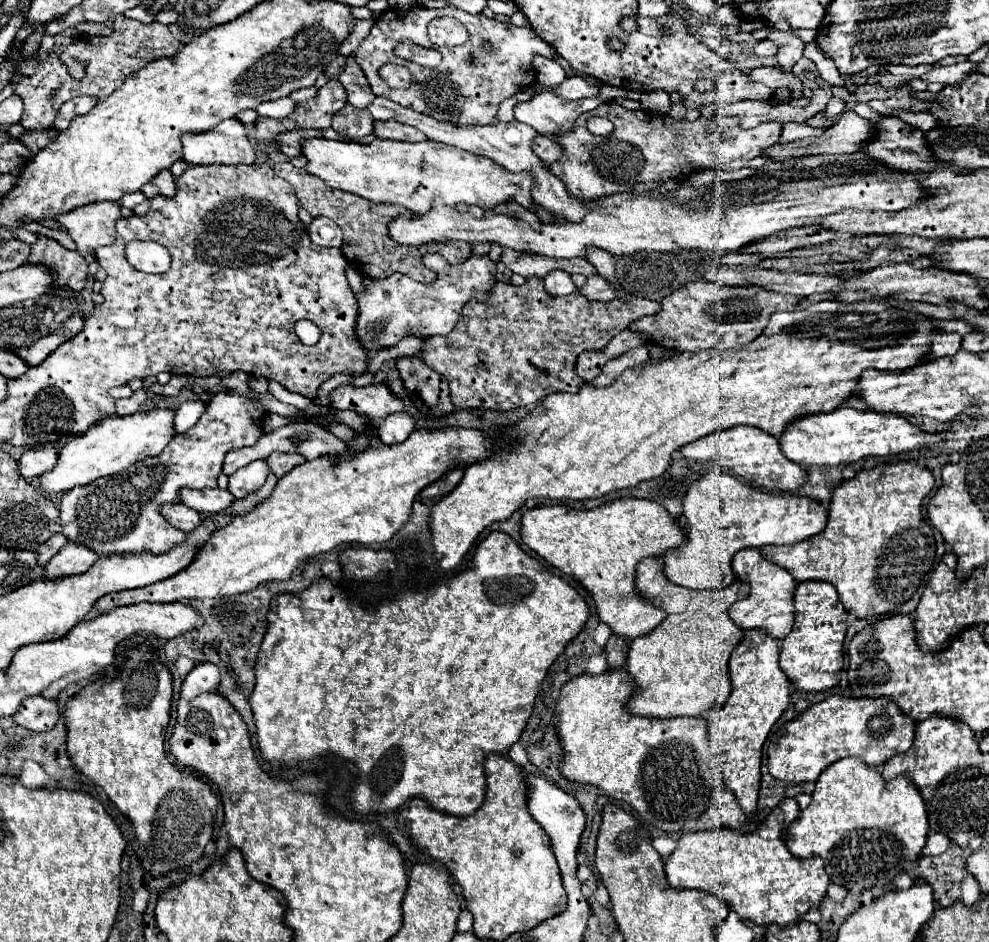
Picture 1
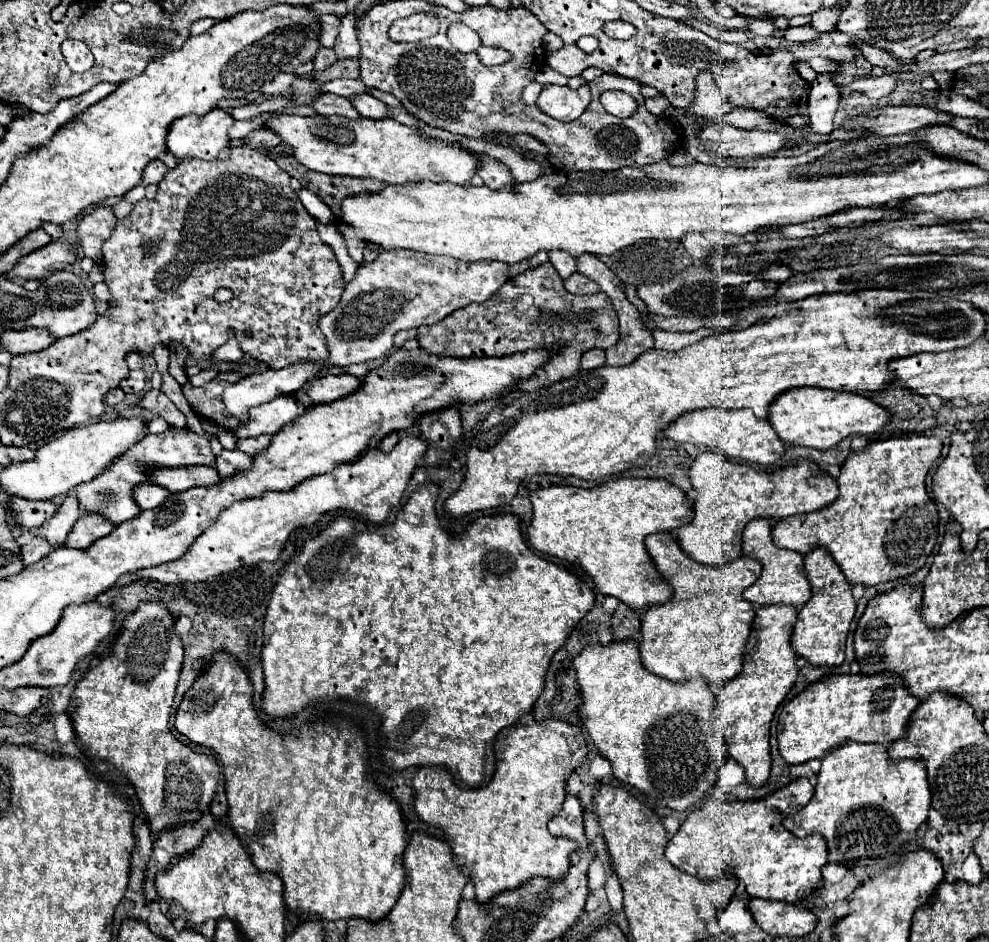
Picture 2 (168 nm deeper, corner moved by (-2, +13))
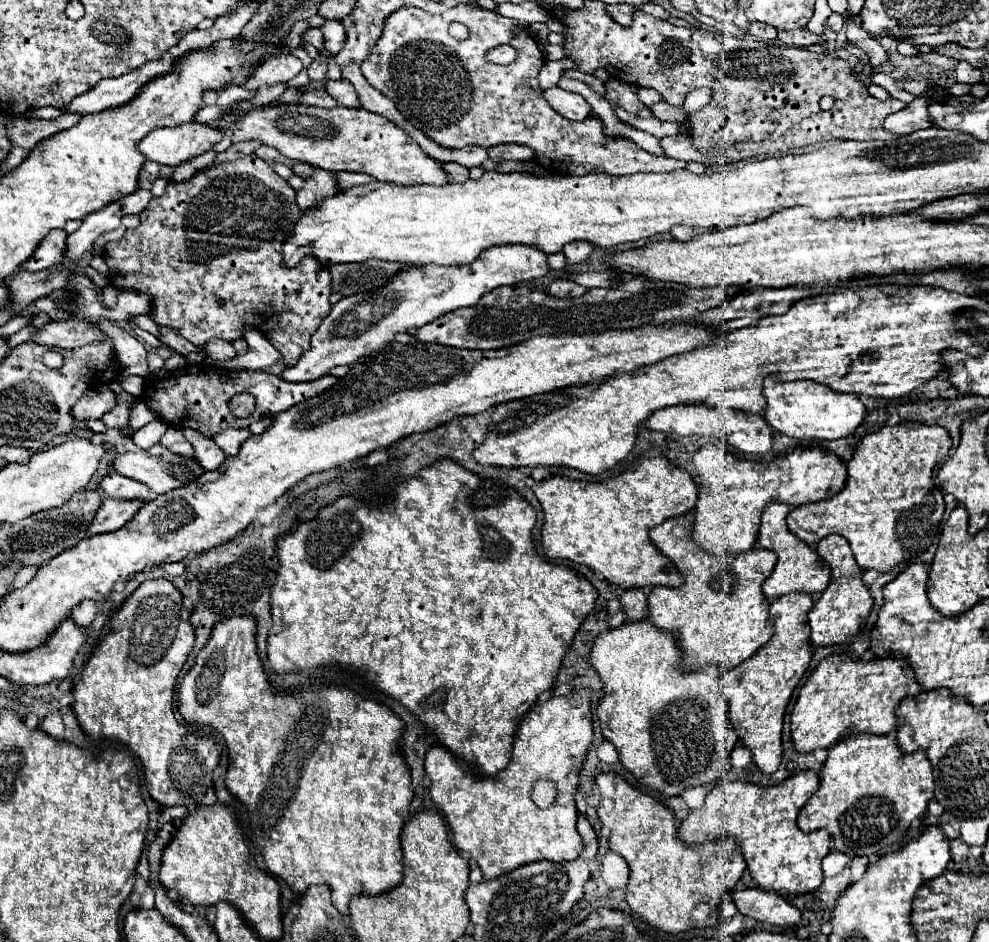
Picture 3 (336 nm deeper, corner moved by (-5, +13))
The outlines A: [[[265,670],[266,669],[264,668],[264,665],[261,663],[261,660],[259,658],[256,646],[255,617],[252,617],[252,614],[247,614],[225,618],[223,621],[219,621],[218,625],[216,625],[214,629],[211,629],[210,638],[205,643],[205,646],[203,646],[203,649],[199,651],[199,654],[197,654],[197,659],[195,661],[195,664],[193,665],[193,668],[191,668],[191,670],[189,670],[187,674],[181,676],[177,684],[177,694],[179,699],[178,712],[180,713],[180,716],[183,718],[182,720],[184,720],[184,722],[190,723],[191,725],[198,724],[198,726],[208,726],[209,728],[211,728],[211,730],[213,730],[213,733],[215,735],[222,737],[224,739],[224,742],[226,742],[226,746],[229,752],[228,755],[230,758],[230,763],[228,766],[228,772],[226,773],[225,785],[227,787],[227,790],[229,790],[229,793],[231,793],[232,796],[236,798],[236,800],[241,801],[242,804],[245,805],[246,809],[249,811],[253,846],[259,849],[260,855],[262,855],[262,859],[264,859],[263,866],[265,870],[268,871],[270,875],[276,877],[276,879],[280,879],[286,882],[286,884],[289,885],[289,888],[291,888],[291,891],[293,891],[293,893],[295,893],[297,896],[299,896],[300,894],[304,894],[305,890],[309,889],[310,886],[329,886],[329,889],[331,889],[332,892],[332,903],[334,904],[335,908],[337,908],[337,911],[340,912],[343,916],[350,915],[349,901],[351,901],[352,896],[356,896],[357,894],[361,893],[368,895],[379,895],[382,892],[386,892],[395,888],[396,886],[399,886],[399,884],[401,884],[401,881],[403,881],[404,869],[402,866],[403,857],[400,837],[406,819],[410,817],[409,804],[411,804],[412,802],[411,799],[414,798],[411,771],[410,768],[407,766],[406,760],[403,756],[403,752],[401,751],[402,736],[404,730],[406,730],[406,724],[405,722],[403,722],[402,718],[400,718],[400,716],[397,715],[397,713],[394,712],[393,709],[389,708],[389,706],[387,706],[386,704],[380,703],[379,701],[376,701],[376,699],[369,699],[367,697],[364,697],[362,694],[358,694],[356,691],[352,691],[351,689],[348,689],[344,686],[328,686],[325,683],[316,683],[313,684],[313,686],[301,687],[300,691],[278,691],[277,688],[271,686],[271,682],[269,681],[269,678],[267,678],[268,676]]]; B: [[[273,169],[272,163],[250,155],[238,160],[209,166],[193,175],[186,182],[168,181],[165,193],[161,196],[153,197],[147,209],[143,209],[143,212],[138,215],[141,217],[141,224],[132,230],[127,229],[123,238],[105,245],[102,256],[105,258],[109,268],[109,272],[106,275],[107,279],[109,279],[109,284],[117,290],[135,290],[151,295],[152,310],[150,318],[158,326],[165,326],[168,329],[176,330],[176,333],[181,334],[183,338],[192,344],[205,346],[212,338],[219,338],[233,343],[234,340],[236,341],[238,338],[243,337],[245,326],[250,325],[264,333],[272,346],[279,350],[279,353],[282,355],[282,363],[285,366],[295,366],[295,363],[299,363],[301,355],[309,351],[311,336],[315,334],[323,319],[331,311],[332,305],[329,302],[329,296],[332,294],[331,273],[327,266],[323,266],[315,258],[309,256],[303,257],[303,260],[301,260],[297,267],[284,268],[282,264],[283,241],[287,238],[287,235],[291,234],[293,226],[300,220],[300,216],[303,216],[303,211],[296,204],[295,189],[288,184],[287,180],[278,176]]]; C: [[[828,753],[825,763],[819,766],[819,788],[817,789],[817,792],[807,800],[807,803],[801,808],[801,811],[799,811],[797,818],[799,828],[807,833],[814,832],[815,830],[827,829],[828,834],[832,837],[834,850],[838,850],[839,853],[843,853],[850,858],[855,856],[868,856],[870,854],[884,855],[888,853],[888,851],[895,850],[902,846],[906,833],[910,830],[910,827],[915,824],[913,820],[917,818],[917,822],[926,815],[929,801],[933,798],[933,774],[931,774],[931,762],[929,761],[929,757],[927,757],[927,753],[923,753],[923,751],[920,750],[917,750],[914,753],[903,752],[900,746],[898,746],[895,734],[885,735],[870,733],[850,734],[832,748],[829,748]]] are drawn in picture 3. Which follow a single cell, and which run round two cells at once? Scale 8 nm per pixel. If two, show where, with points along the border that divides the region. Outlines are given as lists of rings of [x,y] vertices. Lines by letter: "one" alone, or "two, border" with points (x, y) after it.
A: one
B: one
C: one

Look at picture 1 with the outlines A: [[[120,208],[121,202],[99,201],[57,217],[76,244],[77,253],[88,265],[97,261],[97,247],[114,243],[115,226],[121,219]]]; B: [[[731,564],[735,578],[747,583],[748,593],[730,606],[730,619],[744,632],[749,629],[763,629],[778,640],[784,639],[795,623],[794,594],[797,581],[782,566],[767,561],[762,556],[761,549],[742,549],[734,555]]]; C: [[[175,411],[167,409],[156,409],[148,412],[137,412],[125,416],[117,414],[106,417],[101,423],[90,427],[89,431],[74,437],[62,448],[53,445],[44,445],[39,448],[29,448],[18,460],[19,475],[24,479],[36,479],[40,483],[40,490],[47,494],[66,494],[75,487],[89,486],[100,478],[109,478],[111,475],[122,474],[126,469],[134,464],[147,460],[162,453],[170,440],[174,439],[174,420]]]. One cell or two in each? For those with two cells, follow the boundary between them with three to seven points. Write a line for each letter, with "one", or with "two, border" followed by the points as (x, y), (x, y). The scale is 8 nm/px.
A: one
B: one
C: two, border (59, 449), (54, 465), (36, 477)

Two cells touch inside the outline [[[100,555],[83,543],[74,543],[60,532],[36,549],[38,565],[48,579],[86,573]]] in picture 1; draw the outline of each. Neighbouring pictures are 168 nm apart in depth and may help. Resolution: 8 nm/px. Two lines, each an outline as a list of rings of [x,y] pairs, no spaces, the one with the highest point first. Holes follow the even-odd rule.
[[[60,532],[60,534],[52,536],[50,539],[46,540],[45,543],[42,543],[42,546],[36,549],[38,565],[40,565],[42,568],[45,568],[45,565],[47,565],[48,561],[50,561],[50,559],[52,559],[52,557],[54,557],[54,555],[60,551],[60,548],[66,545],[66,542],[68,542],[68,539],[66,539],[64,534]]]
[[[68,540],[66,545],[60,548],[60,551],[45,565],[43,576],[55,579],[86,573],[99,557],[99,553],[87,547],[86,544]]]

